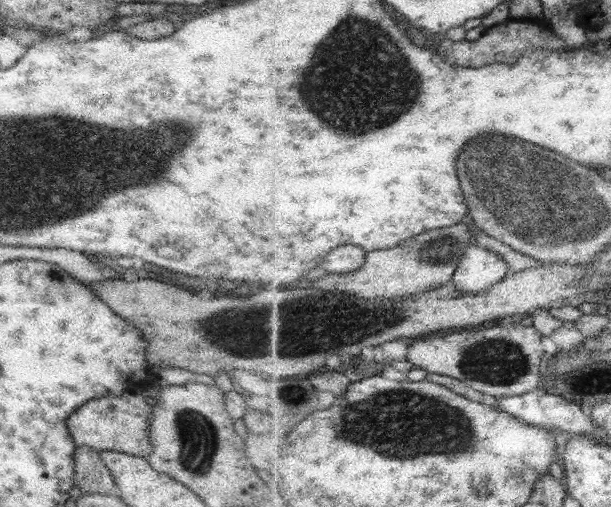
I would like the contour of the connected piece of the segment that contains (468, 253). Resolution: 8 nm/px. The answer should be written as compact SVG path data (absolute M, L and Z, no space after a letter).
M474 242L461 255L453 276L453 288L466 294L478 294L502 282L509 274L508 264L494 252L478 247Z

